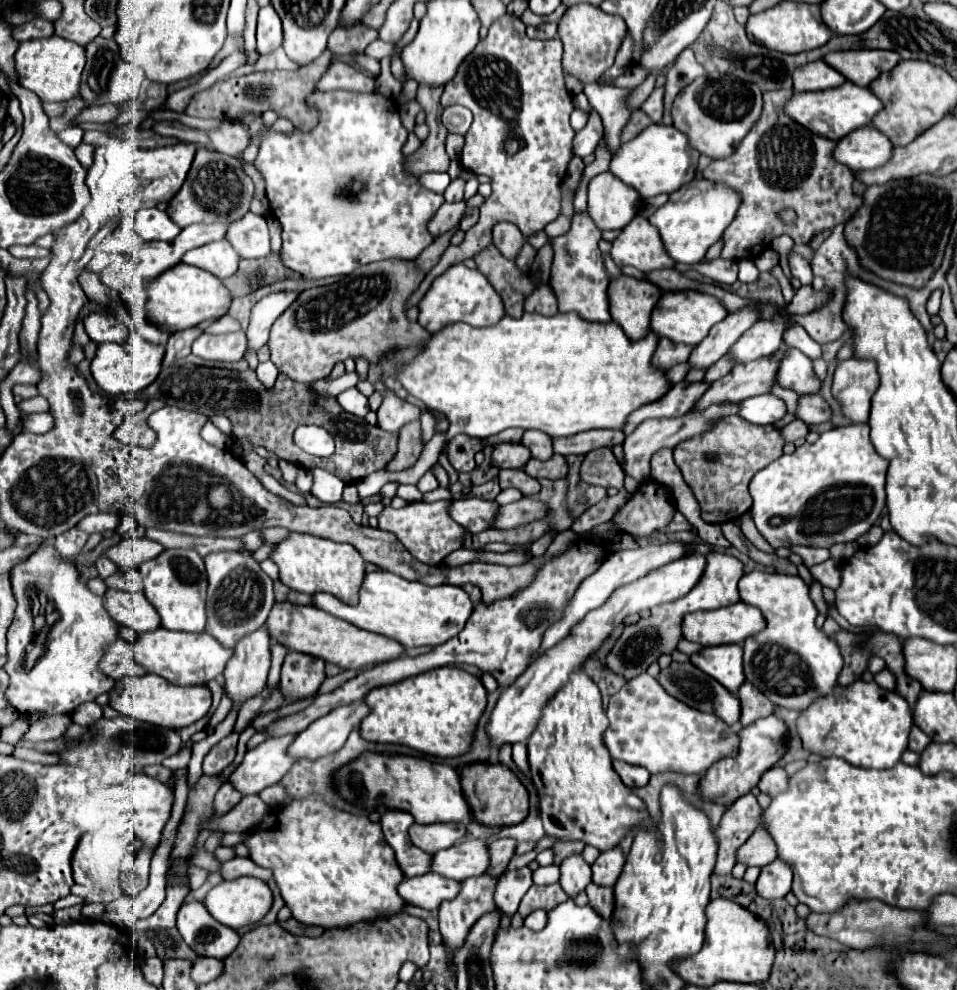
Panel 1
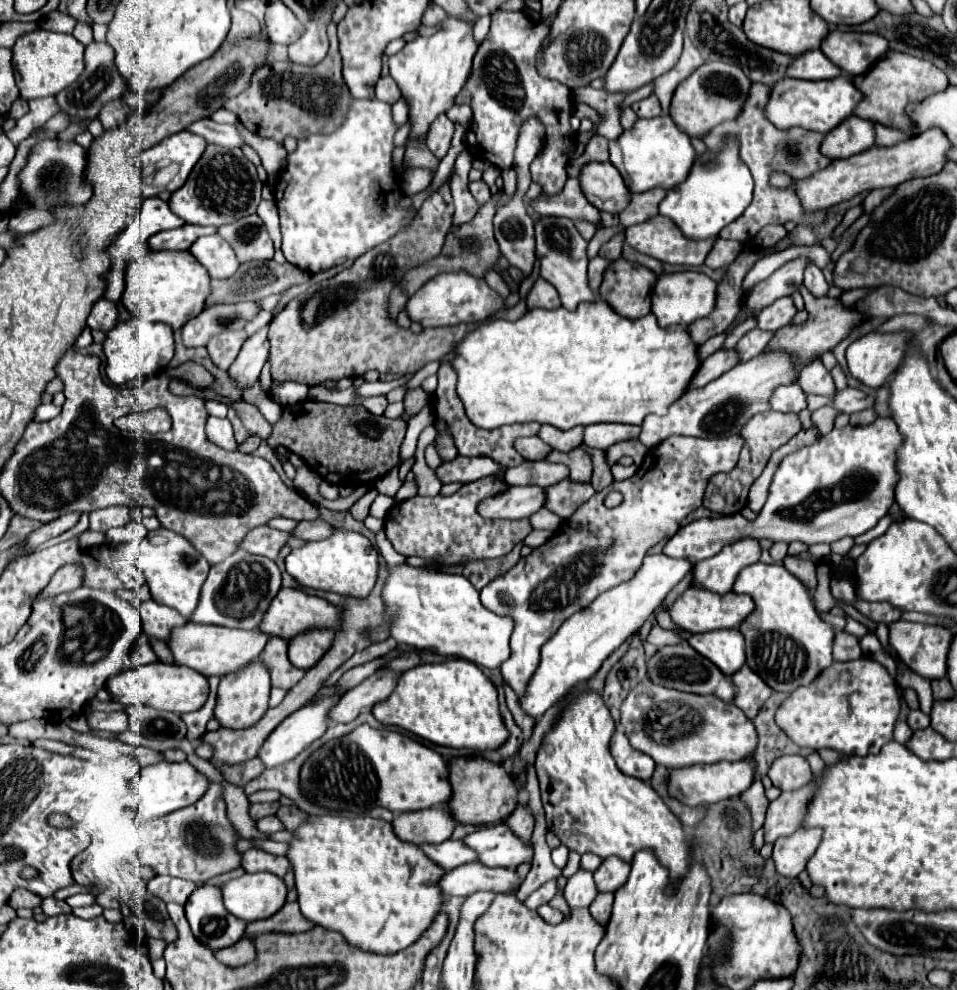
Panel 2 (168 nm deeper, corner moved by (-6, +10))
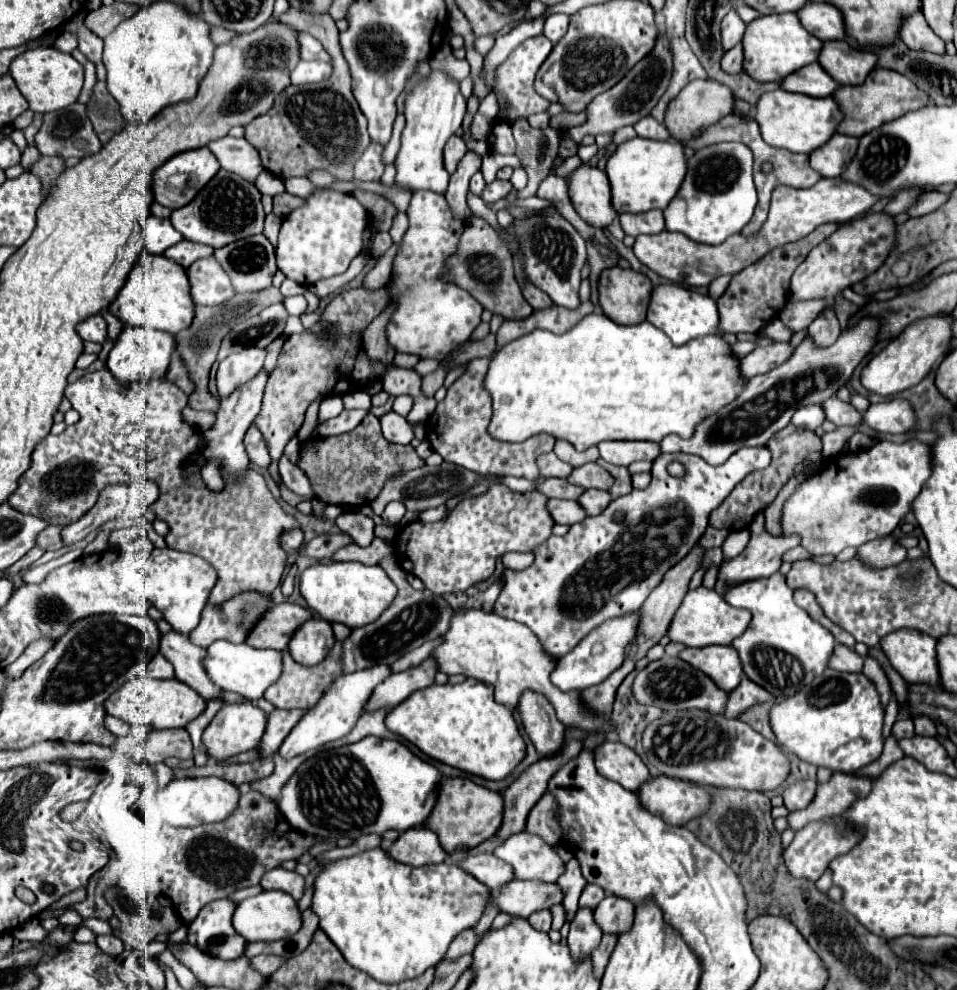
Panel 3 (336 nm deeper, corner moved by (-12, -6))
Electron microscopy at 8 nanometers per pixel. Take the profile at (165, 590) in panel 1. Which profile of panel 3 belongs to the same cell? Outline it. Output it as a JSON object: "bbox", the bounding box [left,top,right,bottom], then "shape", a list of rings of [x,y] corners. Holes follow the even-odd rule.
{"bbox":[148,548,216,634],"shape":[[[156,548],[152,552],[152,560],[154,570],[152,580],[148,582],[148,600],[152,600],[152,604],[164,614],[164,620],[176,632],[190,634],[200,622],[200,614],[206,606],[210,590],[216,586],[216,570],[204,558],[172,548]]]}

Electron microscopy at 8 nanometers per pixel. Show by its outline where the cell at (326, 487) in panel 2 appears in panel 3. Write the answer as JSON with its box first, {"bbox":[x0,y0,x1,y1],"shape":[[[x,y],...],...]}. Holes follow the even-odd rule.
{"bbox":[336,512,374,546],"shape":[[[342,512],[336,518],[336,526],[354,538],[354,542],[358,546],[370,546],[372,538],[374,538],[374,522],[372,518],[360,514],[360,512]]]}

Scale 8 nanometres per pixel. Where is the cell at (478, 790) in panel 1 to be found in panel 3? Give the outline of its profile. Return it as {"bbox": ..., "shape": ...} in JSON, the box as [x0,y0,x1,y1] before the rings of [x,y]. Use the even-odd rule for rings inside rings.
{"bbox":[424,778,502,854],"shape":[[[440,778],[438,798],[432,814],[424,822],[424,828],[436,832],[446,854],[456,850],[470,850],[484,840],[492,838],[502,824],[502,796],[484,786],[474,784],[468,778]]]}

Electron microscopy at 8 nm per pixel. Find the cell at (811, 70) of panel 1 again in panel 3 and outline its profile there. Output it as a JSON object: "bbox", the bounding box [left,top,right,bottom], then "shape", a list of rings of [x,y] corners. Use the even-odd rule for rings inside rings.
{"bbox":[780,62,838,98],"shape":[[[812,62],[786,76],[780,82],[780,88],[784,88],[786,92],[800,92],[806,96],[824,98],[830,96],[838,88],[838,84],[824,72],[824,68],[818,62]]]}

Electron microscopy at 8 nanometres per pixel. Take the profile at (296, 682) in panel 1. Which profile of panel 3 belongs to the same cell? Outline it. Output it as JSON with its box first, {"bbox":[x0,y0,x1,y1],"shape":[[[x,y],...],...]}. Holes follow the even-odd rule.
{"bbox":[288,616,336,666],"shape":[[[312,616],[312,620],[306,620],[296,630],[296,636],[292,636],[292,640],[288,642],[288,652],[298,664],[314,666],[326,658],[334,642],[336,638],[330,622]]]}

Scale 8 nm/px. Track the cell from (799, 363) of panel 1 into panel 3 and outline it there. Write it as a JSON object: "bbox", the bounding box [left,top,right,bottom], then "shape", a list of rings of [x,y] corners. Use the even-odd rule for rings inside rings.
{"bbox":[824,398,862,426],"shape":[[[830,398],[824,402],[824,412],[830,422],[836,426],[860,426],[862,424],[862,414],[846,402],[840,402],[838,398]]]}

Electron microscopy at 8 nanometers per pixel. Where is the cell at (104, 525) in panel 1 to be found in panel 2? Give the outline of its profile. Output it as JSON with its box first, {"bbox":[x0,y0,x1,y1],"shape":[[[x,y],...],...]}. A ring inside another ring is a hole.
{"bbox":[90,506,130,532],"shape":[[[108,506],[90,512],[90,530],[106,532],[114,526],[124,526],[130,520],[130,510],[126,506]]]}

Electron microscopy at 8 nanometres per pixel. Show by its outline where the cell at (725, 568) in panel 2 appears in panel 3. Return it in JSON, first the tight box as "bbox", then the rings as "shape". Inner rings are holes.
{"bbox":[716,512,800,594],"shape":[[[758,512],[750,524],[750,542],[746,546],[746,550],[724,562],[722,568],[720,568],[720,574],[718,574],[718,582],[716,582],[716,592],[718,594],[724,594],[728,586],[732,584],[740,584],[740,582],[746,582],[746,580],[754,580],[754,578],[762,578],[762,576],[772,576],[774,572],[778,572],[780,564],[782,564],[782,556],[784,552],[796,548],[800,544],[800,536],[772,536],[770,532],[766,532],[764,528],[764,514]]]}

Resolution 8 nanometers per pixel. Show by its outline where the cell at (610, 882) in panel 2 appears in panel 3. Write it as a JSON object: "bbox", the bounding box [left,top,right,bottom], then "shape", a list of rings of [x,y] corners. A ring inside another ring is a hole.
{"bbox":[594,896,634,936],"shape":[[[606,896],[594,910],[594,920],[600,924],[602,932],[612,932],[614,936],[624,934],[628,928],[632,928],[634,920],[634,906],[628,900]]]}

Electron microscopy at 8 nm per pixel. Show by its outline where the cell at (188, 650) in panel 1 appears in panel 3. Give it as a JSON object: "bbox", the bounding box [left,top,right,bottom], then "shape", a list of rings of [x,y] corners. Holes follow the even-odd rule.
{"bbox":[204,640,282,700],"shape":[[[218,640],[208,648],[208,660],[204,658],[206,672],[214,684],[222,690],[238,692],[244,698],[258,700],[264,696],[266,688],[280,678],[282,672],[282,652],[276,650],[256,650],[248,644],[232,644],[226,640]]]}

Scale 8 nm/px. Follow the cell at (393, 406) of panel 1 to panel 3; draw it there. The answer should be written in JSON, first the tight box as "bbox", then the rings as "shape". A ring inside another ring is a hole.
{"bbox":[394,396,412,416],"shape":[[[398,396],[394,400],[394,412],[398,412],[400,416],[408,416],[410,408],[412,408],[412,398],[410,396]]]}

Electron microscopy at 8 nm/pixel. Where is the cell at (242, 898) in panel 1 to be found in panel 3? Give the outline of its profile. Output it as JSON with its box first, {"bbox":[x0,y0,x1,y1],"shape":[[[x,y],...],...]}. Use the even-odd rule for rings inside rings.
{"bbox":[234,890,302,942],"shape":[[[264,890],[262,894],[254,898],[246,898],[238,904],[234,912],[234,928],[248,942],[272,942],[272,940],[282,940],[296,934],[302,928],[302,916],[292,896],[280,890],[270,890],[270,892]]]}

